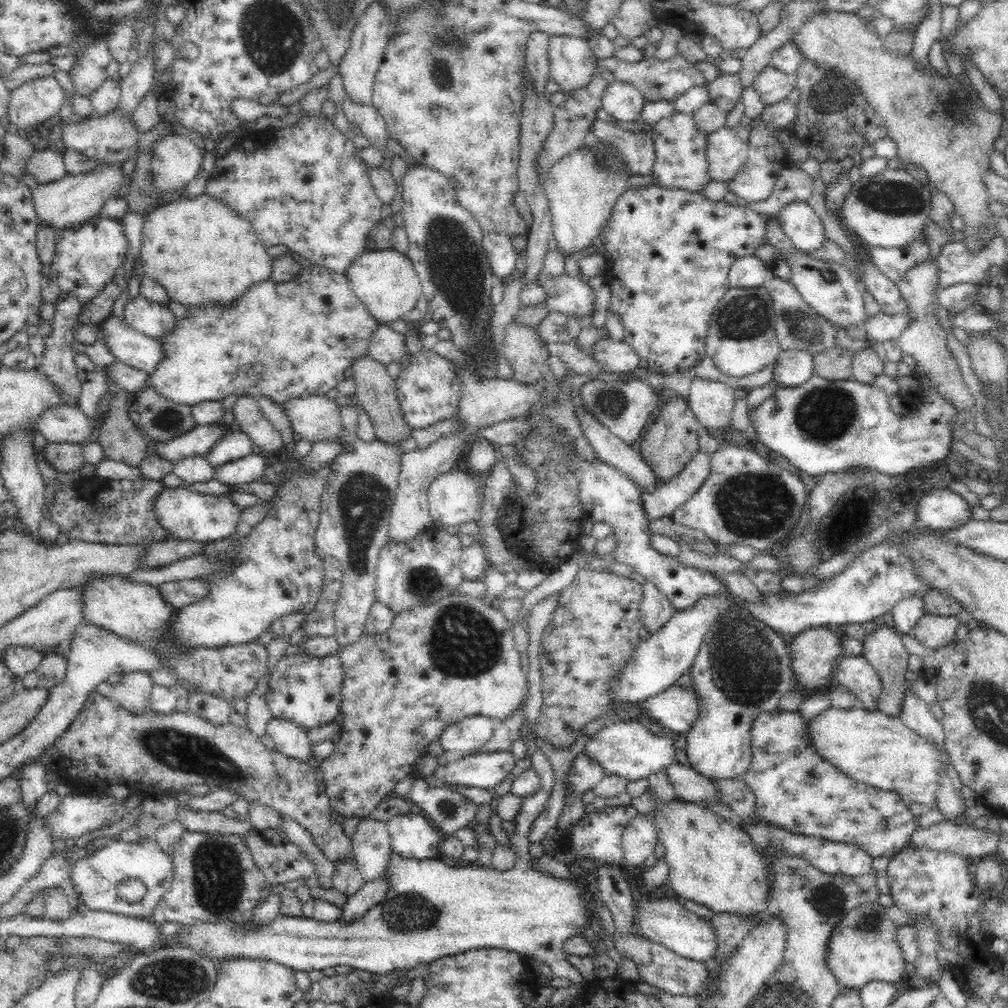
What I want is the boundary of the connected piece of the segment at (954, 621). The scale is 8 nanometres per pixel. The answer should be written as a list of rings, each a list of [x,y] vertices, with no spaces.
[[[926,614],[918,620],[912,636],[928,649],[937,650],[954,642],[954,635],[961,626],[956,615],[935,616]]]

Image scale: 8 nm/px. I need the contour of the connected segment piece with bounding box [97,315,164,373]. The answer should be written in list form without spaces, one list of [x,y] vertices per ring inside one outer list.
[[[114,315],[98,327],[97,339],[104,341],[116,360],[147,373],[154,372],[164,358],[164,347],[158,339],[130,328],[124,320]]]

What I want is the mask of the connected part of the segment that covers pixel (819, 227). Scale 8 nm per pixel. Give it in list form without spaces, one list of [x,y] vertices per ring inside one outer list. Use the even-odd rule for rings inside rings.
[[[808,201],[789,202],[776,217],[796,250],[809,255],[824,244],[824,225]]]

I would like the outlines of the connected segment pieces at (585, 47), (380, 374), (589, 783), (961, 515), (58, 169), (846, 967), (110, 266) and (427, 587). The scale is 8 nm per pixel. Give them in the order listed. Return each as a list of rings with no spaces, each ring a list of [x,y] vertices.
[[[556,34],[549,37],[549,77],[560,85],[566,98],[570,98],[592,80],[598,57],[585,38]]]
[[[366,354],[366,356],[358,358],[358,360],[354,360],[352,368],[353,379],[356,383],[354,395],[367,412],[369,420],[373,424],[375,438],[392,446],[398,446],[402,440],[410,438],[412,427],[408,425],[404,415],[402,415],[402,407],[400,407],[396,396],[395,382],[386,371],[386,365],[380,364],[369,354]]]
[[[580,752],[574,759],[567,777],[569,792],[581,796],[588,789],[593,789],[604,775],[603,768],[595,760]]]
[[[932,489],[916,502],[916,522],[935,531],[956,530],[972,516],[970,506],[951,489]]]
[[[52,150],[35,152],[30,156],[26,172],[36,179],[38,185],[61,180],[68,174],[63,154]]]
[[[878,901],[860,904],[848,912],[832,930],[826,965],[842,987],[859,989],[872,980],[900,983],[906,960],[898,941],[899,926],[894,924],[886,910]]]
[[[99,214],[88,219],[83,225],[74,229],[56,229],[56,249],[51,262],[51,273],[49,278],[59,287],[61,292],[71,292],[83,307],[90,302],[116,276],[116,270],[126,260],[129,243],[119,219],[104,218]]]
[[[446,530],[434,534],[427,531],[416,538],[396,544],[391,540],[378,554],[375,581],[375,601],[386,605],[395,615],[406,610],[436,603],[445,597],[458,594],[457,588],[464,580],[460,570],[460,557],[463,546],[458,536]]]

